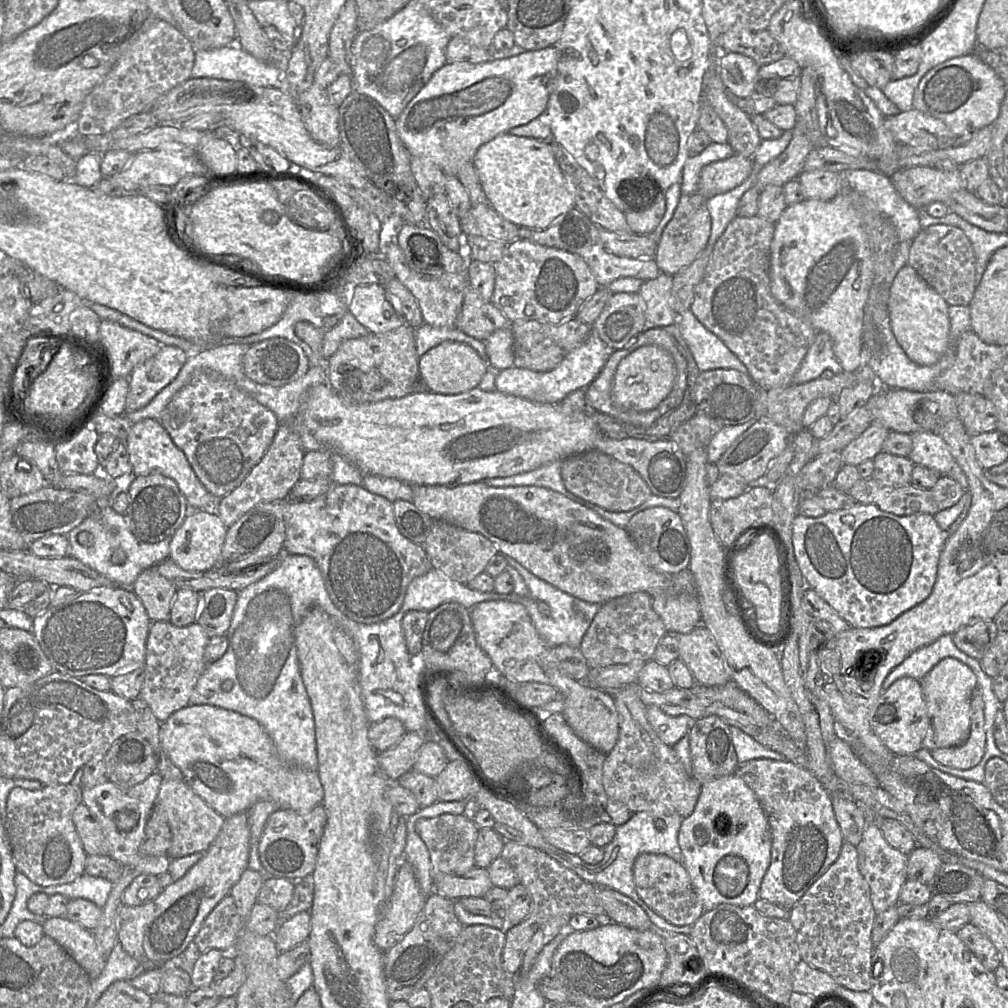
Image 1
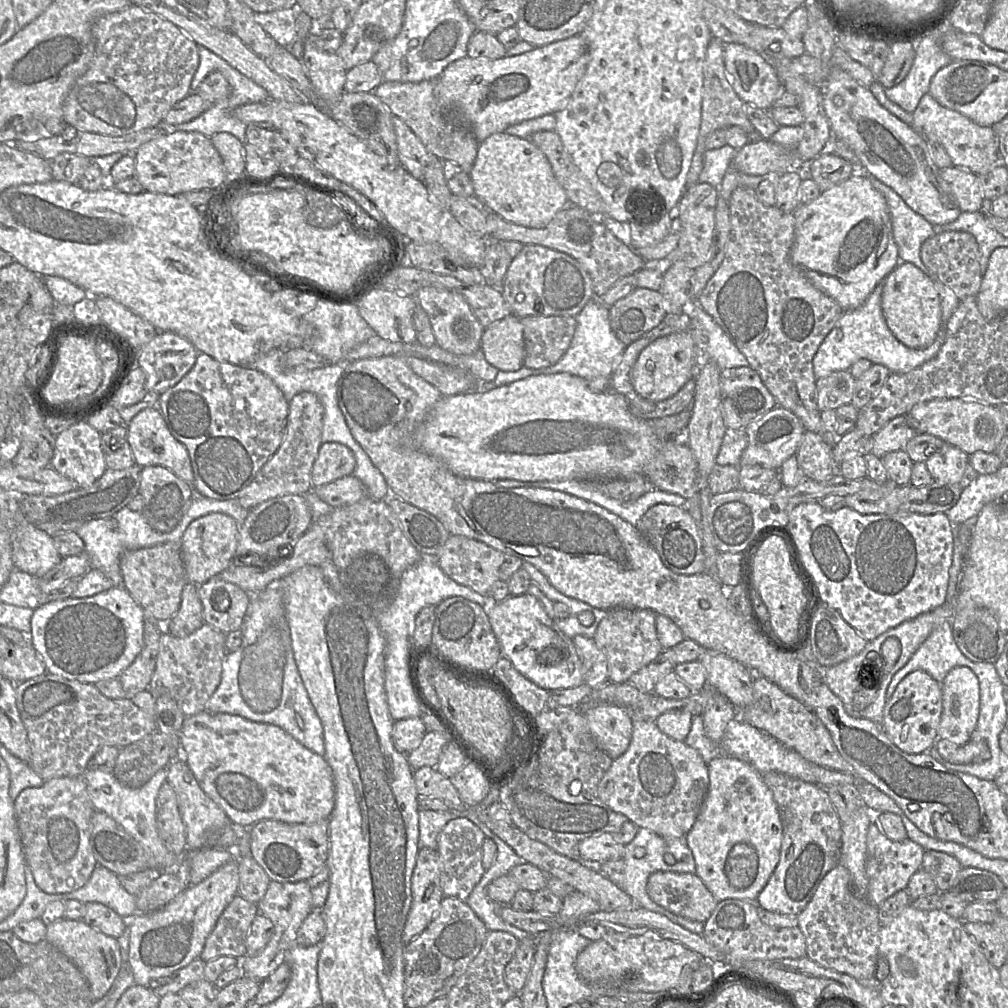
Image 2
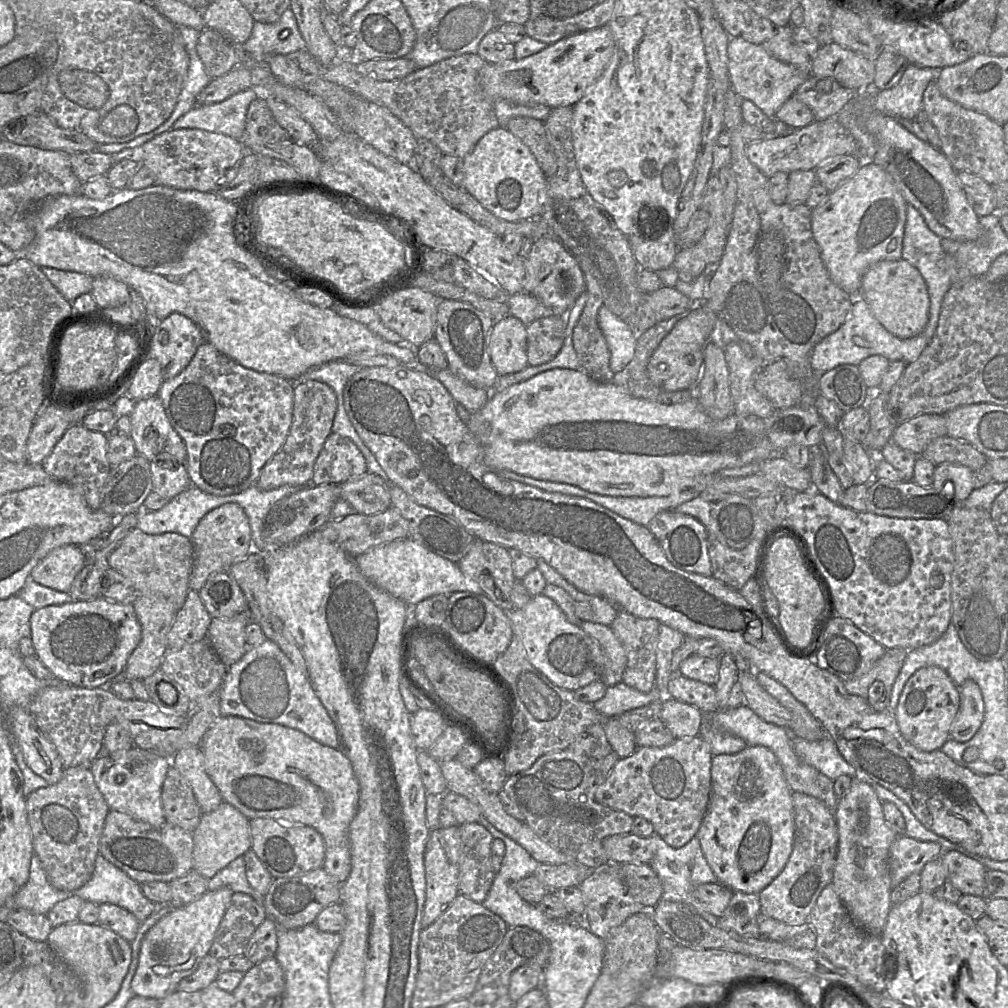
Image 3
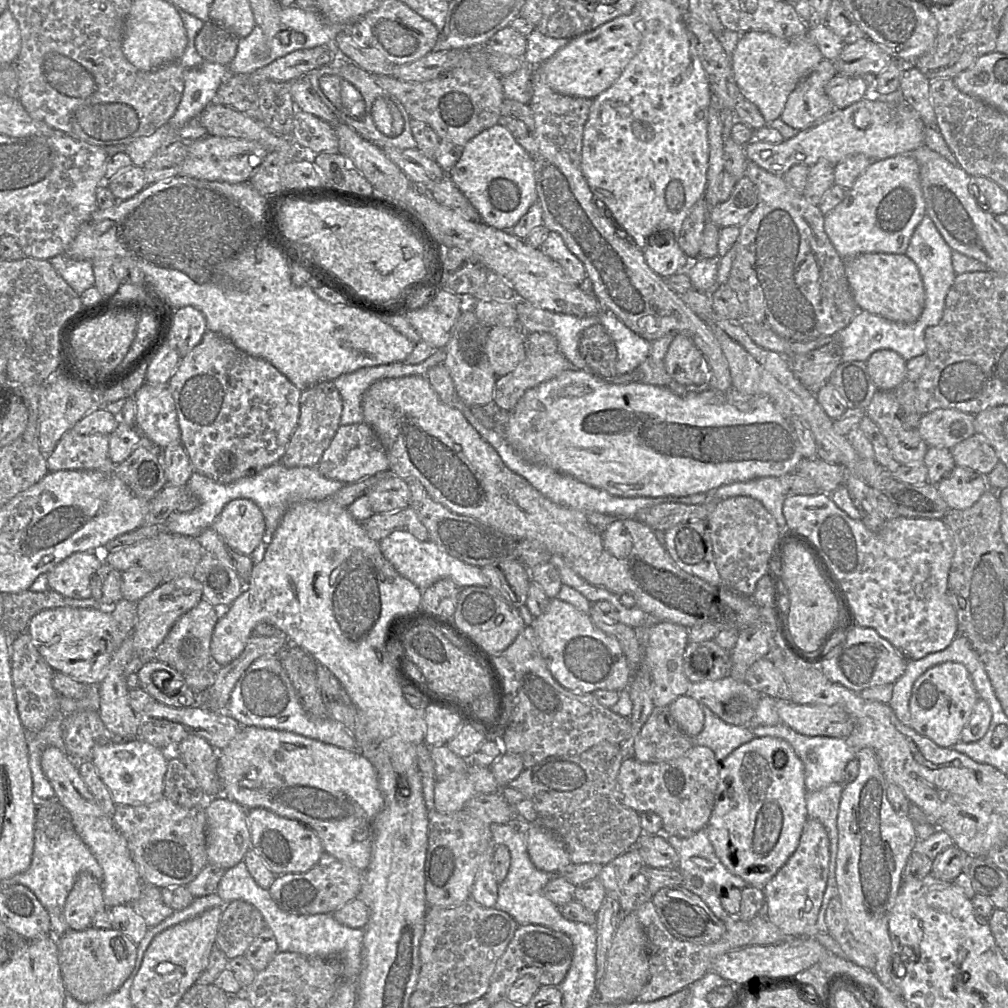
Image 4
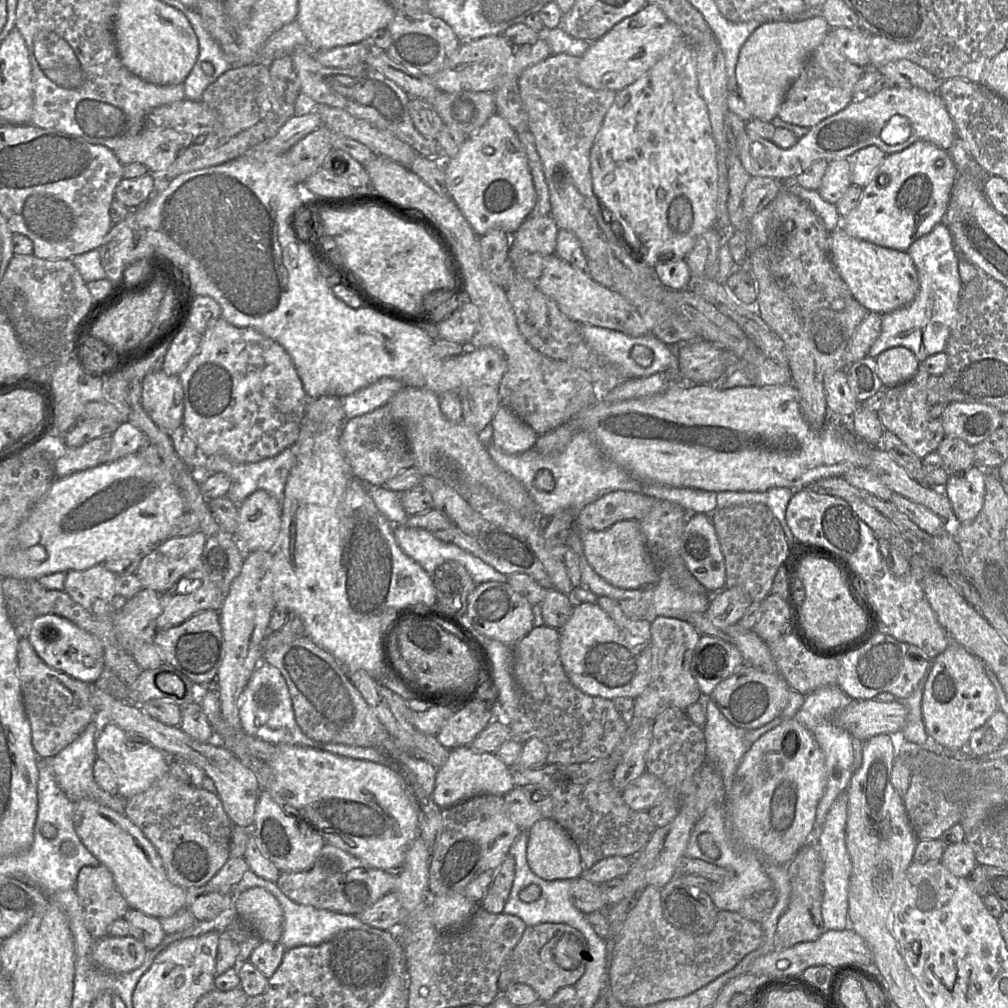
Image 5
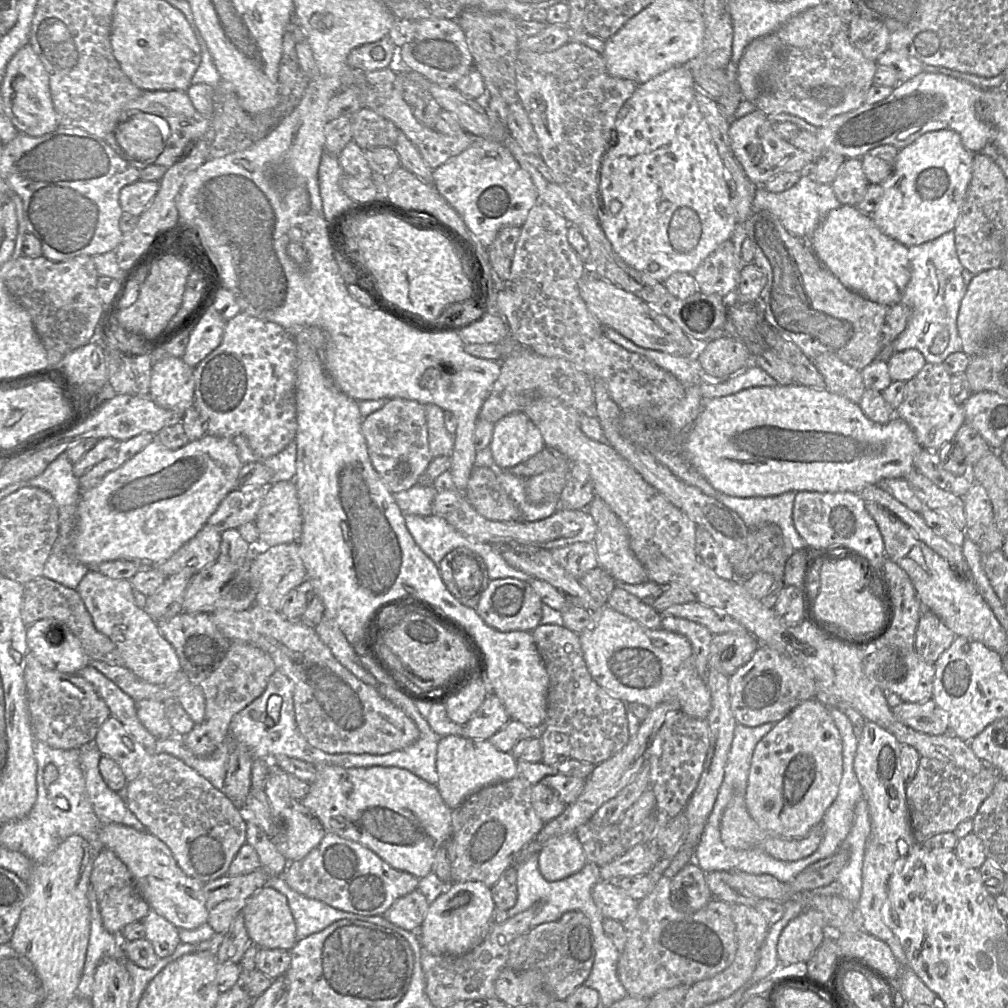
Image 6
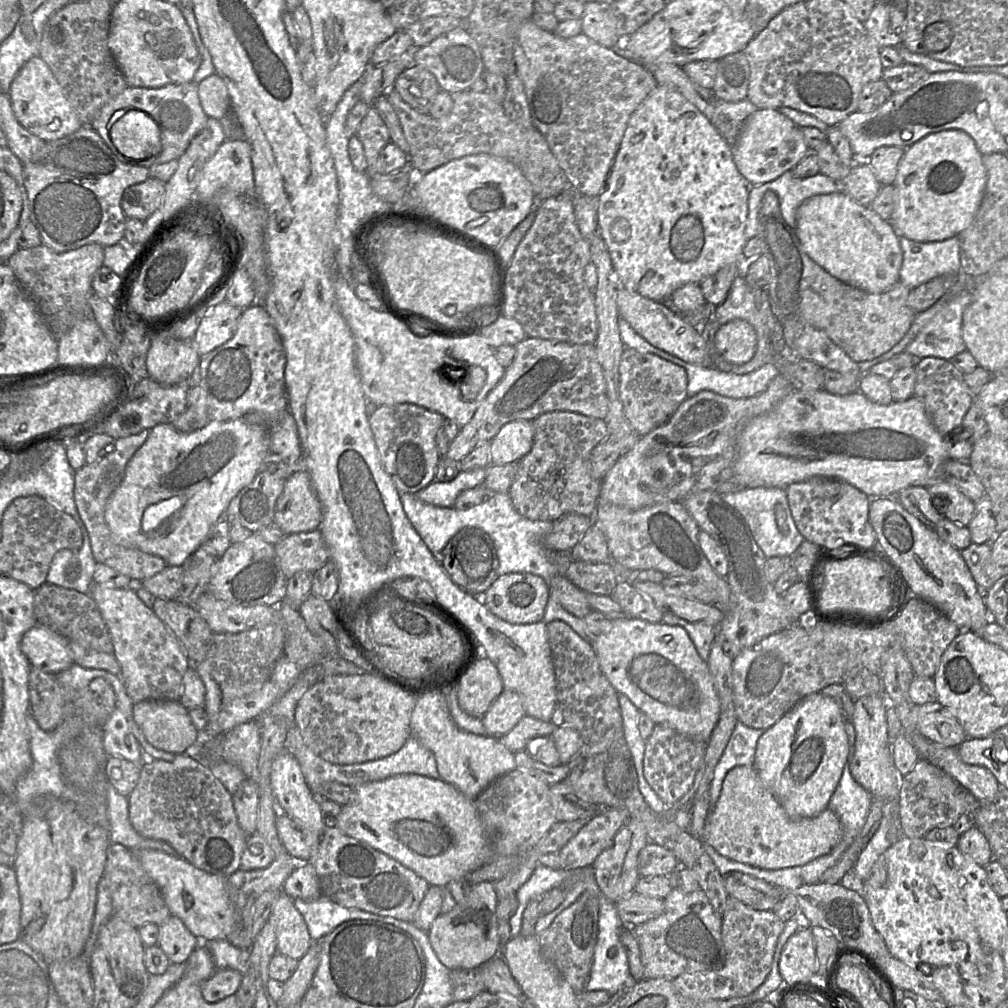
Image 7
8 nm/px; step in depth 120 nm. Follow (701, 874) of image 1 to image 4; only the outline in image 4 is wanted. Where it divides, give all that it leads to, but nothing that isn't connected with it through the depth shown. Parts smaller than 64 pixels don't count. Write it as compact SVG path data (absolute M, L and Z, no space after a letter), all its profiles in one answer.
M755 736L732 751L719 765L719 782L711 816L705 827L721 863L748 886L762 888L787 862L799 845L809 819L804 764L784 739Z

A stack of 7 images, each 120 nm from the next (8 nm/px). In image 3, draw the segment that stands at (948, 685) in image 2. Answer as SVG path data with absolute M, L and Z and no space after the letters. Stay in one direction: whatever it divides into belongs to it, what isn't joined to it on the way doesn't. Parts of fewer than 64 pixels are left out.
M966 680L959 686L960 707L950 727L950 739L958 742L970 740L984 719L984 701L978 684Z

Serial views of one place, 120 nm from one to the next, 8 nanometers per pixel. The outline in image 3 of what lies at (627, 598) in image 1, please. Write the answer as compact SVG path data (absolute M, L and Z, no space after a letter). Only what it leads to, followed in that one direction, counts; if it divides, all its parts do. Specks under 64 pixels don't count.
M620 611L610 625L613 633L623 645L627 656L622 682L643 693L650 692L656 686L656 646L660 624L655 619L643 619L626 611Z

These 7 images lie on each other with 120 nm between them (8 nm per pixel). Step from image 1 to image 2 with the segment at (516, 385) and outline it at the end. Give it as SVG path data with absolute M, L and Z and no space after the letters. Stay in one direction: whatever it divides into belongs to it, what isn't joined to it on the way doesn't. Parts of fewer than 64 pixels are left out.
M591 299L579 314L575 316L576 328L571 344L556 364L539 369L530 369L523 366L513 372L503 372L499 370L494 380L496 386L501 387L508 385L530 376L556 373L569 373L587 381L597 377L610 378L620 363L623 352L627 346L622 343L612 331L609 320L609 310L610 307L603 304L600 299Z

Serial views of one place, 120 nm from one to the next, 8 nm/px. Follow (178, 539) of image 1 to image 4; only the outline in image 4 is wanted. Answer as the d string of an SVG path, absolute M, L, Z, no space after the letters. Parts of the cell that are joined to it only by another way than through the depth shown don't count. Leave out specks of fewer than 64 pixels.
M249 499L228 503L211 527L231 548L244 555L253 554L266 541L263 514Z

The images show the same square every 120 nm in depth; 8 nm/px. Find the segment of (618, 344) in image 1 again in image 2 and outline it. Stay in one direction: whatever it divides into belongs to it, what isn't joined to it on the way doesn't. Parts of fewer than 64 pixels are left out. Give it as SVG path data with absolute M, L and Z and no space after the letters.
M636 288L609 310L611 329L626 346L659 325L667 316L660 292Z

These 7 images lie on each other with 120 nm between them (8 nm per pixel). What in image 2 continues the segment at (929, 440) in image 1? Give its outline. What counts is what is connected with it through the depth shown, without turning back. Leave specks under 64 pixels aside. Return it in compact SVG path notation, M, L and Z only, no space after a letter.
M946 443L924 462L934 480L960 484L969 464L969 455L962 449Z

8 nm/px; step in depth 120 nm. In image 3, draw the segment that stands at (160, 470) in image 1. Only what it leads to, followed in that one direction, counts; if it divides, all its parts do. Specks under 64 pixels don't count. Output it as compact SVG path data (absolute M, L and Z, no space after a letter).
M158 395L136 400L130 420L137 454L153 461L157 454L167 453L186 466L185 443L168 420Z

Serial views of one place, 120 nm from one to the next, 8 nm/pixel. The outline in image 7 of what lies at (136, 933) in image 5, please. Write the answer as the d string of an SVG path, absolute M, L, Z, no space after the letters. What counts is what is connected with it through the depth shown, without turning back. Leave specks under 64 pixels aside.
M176 916L159 925L157 945L163 950L171 963L182 963L202 942Z

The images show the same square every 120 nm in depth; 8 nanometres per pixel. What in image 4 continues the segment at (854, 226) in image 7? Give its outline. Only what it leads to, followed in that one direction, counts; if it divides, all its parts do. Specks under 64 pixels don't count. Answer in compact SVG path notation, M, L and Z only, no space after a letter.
M862 253L844 260L845 274L859 309L910 324L921 315L925 290L917 265L906 254Z

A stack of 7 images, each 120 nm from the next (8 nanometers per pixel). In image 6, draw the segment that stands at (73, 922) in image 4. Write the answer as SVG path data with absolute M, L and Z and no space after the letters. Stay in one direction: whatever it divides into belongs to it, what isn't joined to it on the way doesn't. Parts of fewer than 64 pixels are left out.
M103 848L93 863L90 885L96 895L103 926L114 935L118 935L127 924L140 922L151 911L137 891L127 866L108 848Z

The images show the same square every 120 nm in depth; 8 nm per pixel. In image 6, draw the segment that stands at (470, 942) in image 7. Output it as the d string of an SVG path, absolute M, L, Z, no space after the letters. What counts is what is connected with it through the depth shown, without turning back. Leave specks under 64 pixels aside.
M479 881L452 883L431 904L419 929L421 945L434 955L461 955L476 948L494 922L491 888Z

